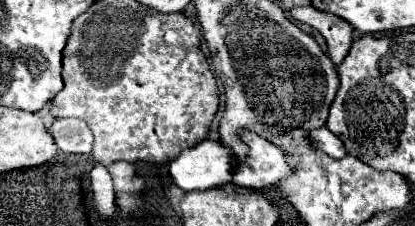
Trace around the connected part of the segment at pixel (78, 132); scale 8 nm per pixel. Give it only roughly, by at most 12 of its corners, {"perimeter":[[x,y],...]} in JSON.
{"perimeter":[[57,119],[49,133],[63,153],[91,153],[93,135],[79,119]]}

